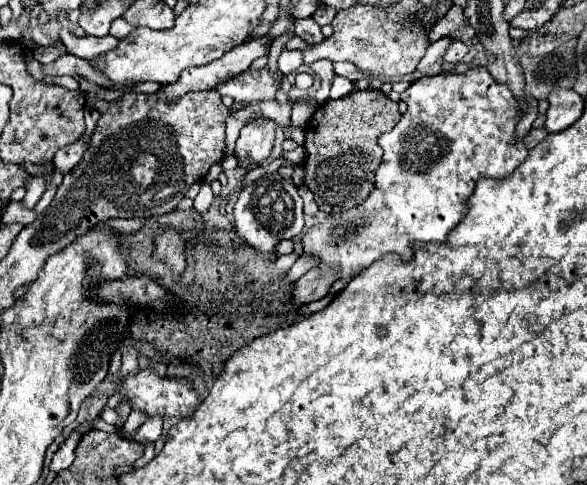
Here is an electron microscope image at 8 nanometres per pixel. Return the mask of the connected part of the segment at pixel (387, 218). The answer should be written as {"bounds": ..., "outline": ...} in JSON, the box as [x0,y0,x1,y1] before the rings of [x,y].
{"bounds":[301,67,527,281],"outline":[[[471,67],[465,73],[439,73],[435,77],[423,77],[401,93],[401,101],[407,103],[407,111],[401,121],[389,133],[379,137],[383,159],[377,167],[375,189],[371,195],[363,201],[363,205],[357,205],[347,213],[329,215],[325,221],[307,229],[301,237],[303,253],[313,257],[321,267],[339,267],[339,279],[345,281],[387,253],[395,253],[403,261],[409,261],[413,257],[415,243],[443,243],[451,229],[463,219],[465,203],[477,181],[481,177],[505,177],[527,157],[525,145],[521,141],[513,141],[515,123],[519,121],[517,101],[507,85],[495,83],[485,67]]]}

